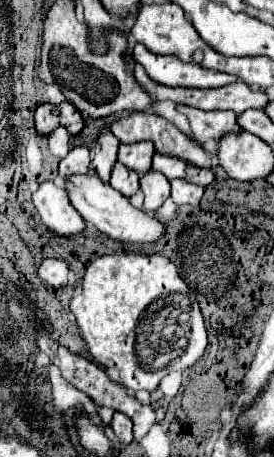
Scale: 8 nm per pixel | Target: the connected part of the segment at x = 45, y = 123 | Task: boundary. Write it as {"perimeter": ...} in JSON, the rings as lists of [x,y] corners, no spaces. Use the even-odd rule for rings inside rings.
{"perimeter":[[[62,102],[62,104],[40,104],[34,116],[36,132],[40,136],[52,134],[58,126],[64,126],[72,136],[80,134],[84,128],[84,118],[76,110],[74,104]]]}

